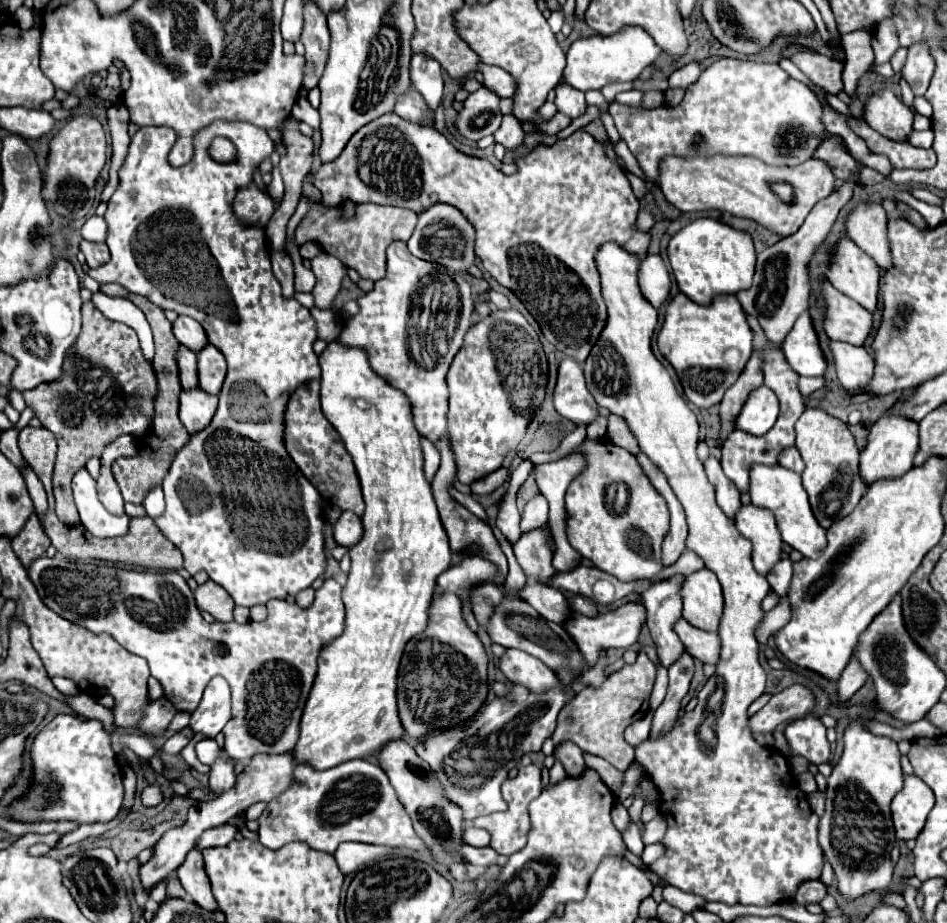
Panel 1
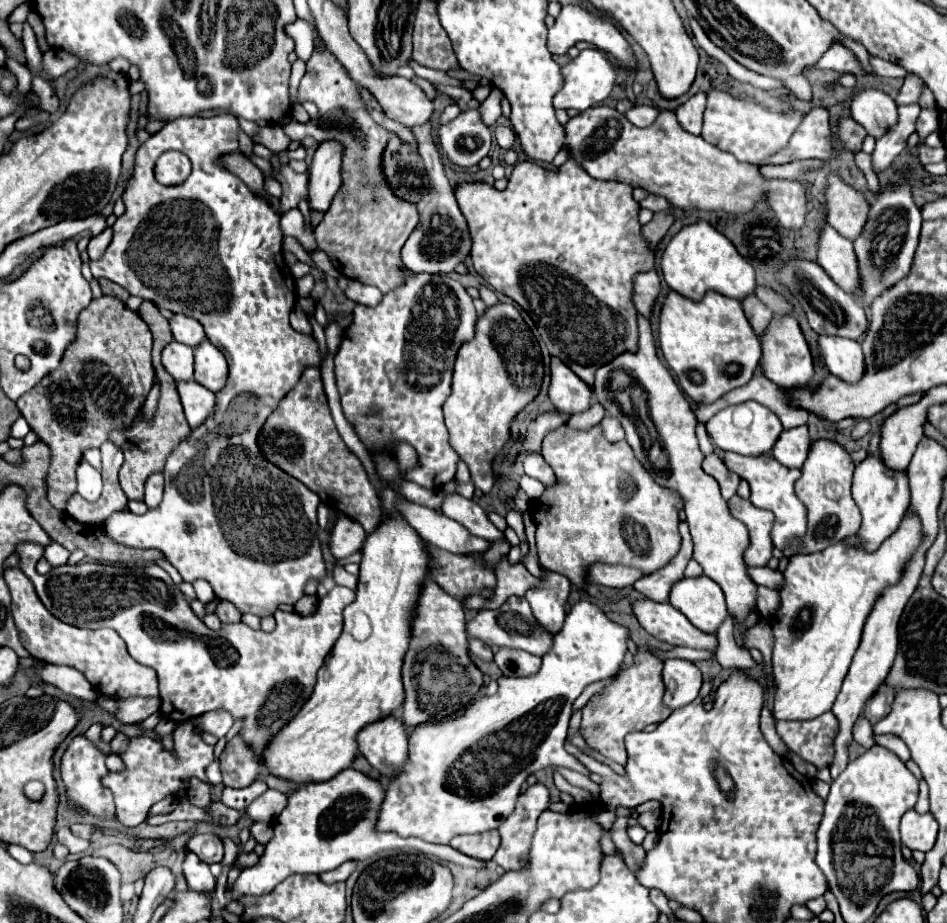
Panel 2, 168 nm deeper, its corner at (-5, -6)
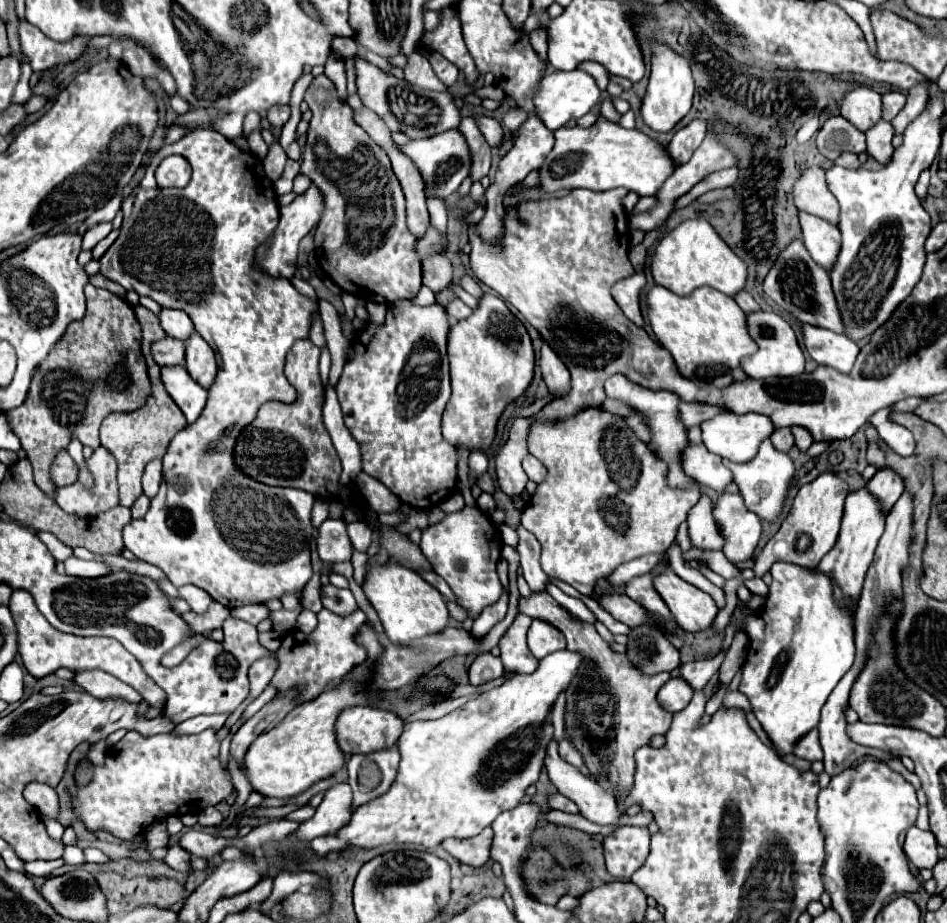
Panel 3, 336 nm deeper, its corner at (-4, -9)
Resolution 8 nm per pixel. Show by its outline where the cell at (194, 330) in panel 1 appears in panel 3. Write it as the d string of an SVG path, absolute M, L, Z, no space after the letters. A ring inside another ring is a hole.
M163 307L159 313L159 321L161 321L161 327L167 335L181 339L181 341L185 341L195 331L191 319L185 315L185 311L179 311L179 309Z

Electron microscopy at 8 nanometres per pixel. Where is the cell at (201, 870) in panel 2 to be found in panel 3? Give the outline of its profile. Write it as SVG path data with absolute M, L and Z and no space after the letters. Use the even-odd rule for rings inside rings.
M179 845L167 847L167 855L163 857L163 861L165 861L171 869L175 869L175 871L179 871L179 873L191 871L191 865L189 865L189 853L187 853L183 847L179 847Z

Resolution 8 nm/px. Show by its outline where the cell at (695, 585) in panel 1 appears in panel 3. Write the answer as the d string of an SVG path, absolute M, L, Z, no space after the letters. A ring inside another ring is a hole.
M671 569L661 571L653 579L653 587L667 603L677 627L681 627L683 631L701 631L709 627L719 611L711 595L689 585Z

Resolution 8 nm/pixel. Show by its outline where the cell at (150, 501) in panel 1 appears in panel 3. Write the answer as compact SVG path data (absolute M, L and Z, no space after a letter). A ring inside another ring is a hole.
M153 459L143 473L143 493L147 497L153 497L159 491L159 483L161 483L161 459Z

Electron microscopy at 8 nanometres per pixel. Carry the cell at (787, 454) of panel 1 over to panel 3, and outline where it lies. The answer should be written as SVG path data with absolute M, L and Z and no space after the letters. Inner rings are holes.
M785 427L785 429L777 429L777 431L773 431L771 441L773 441L773 445L775 445L777 451L787 453L787 451L793 447L793 433L791 433L791 429L787 429L787 427Z

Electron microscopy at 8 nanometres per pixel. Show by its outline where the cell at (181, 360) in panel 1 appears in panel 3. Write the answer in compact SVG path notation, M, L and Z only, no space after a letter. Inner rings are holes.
M165 337L151 345L151 355L159 367L181 365L185 361L185 345L181 339Z

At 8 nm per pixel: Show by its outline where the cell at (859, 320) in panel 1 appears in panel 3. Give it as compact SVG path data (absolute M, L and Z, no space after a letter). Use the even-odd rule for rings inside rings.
M793 239L781 255L775 259L771 271L765 277L763 291L769 299L773 299L781 309L789 311L803 323L811 323L815 327L825 327L831 331L841 331L839 309L835 309L835 295L831 291L831 281L827 271L813 261L813 257L805 251L801 239Z

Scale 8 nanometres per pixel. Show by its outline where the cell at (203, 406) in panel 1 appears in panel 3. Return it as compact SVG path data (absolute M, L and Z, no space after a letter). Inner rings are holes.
M183 365L173 367L161 367L161 381L171 395L171 399L177 403L177 407L187 417L187 423L191 425L203 411L207 401L207 391L191 379L187 369Z

